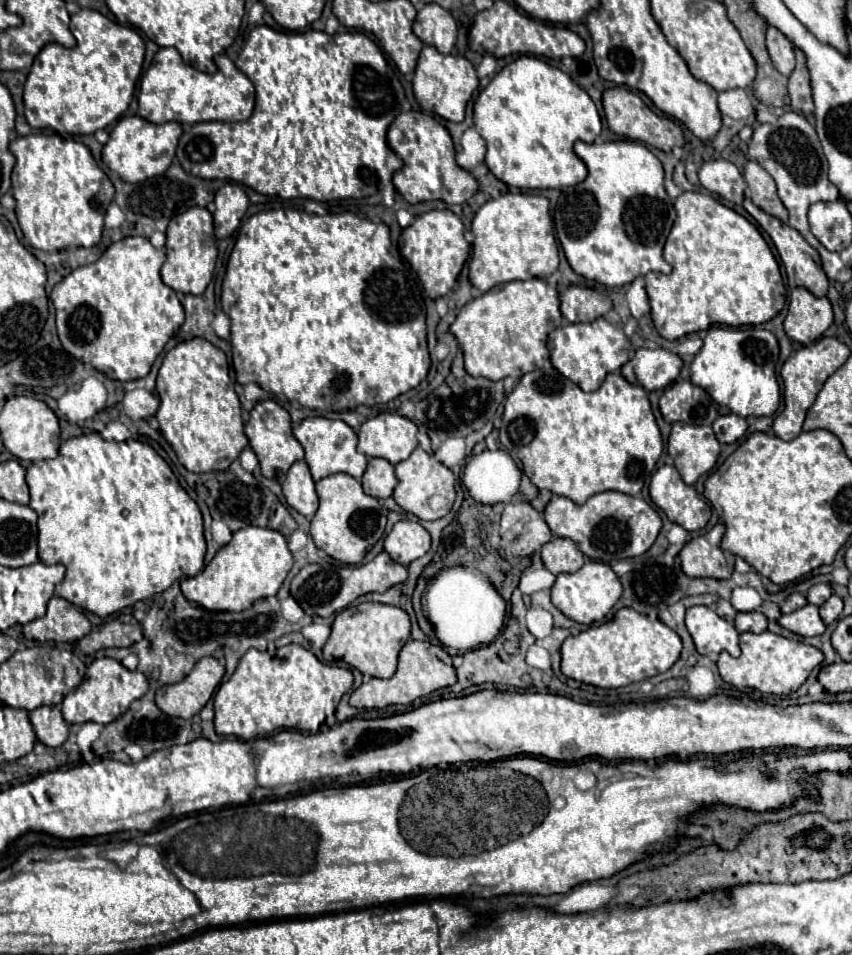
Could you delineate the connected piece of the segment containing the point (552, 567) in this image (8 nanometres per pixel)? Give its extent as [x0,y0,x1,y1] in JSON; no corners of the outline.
[541,539,585,573]

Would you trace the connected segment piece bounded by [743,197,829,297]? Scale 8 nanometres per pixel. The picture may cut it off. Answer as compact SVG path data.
M749 197L743 201L743 207L745 207L745 211L763 227L763 231L771 237L771 241L773 241L773 245L775 245L775 249L777 249L777 253L779 253L783 265L785 265L789 289L805 287L805 289L809 289L815 297L825 297L827 287L829 287L829 281L827 281L827 275L825 275L825 271L823 271L823 267L821 267L821 257L819 257L817 249L813 249L793 227L781 223L777 217L767 215L767 213L761 211L757 205L753 205L753 201L751 201Z

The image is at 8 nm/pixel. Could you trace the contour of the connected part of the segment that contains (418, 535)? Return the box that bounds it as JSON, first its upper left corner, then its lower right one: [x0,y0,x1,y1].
[385,521,431,565]

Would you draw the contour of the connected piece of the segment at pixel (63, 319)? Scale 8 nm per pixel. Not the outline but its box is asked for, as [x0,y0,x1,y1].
[51,237,185,381]

